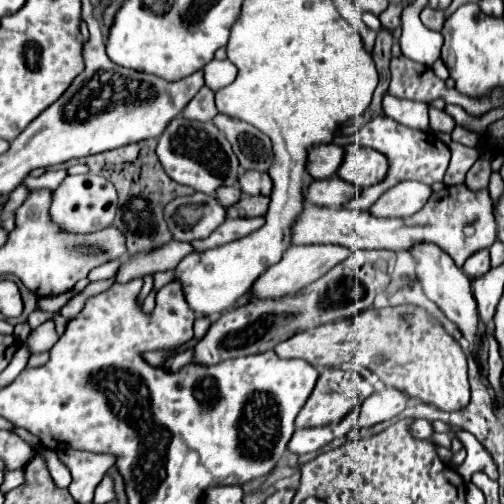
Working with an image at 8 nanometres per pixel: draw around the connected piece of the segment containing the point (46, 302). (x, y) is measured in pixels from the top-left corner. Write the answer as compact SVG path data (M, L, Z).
M70 290L70 292L64 292L64 294L46 296L46 298L40 298L40 300L38 300L38 306L40 306L42 310L46 310L46 312L52 312L52 310L56 312L56 310L60 310L68 300L72 300L76 294L78 294L78 292Z

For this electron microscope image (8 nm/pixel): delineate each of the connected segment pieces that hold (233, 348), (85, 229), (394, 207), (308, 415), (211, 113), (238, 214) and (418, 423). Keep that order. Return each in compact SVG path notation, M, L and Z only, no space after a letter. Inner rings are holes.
M354 250L350 258L346 258L342 264L336 264L330 272L326 272L326 276L314 280L312 286L304 288L294 296L284 296L280 300L252 300L246 306L228 310L210 326L208 334L196 344L194 360L198 364L214 366L228 358L272 350L278 342L320 324L336 322L340 318L352 318L358 312L370 308L374 296L390 284L394 262L396 252Z
M96 174L66 176L66 180L52 192L50 218L52 222L56 222L56 226L62 232L88 234L88 232L98 232L100 228L110 226L116 214L116 206L118 206L116 188L106 178Z
M404 180L404 184L396 184L376 200L370 208L374 216L382 218L406 218L416 214L432 194L428 184L416 184L416 180Z
M326 368L310 398L306 400L304 408L296 418L296 428L310 428L310 426L324 426L342 420L352 408L360 404L360 376L352 370L340 368Z
M208 86L200 88L200 92L186 104L182 114L188 116L188 120L198 120L198 122L212 120L218 114L214 104L214 92Z
M242 196L232 208L226 210L228 218L252 218L264 216L268 210L270 198L268 196Z
M415 419L410 426L411 434L418 439L429 439L434 430L431 422L426 419Z

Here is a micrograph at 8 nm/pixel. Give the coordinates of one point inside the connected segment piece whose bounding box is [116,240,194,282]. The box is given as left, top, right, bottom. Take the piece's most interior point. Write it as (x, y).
(166, 257)

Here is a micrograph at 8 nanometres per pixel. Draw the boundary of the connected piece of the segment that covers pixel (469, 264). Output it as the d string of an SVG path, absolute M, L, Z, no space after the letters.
M480 250L480 252L474 252L462 266L464 274L470 276L470 278L476 278L476 276L482 276L490 270L490 256L488 256L488 250Z

